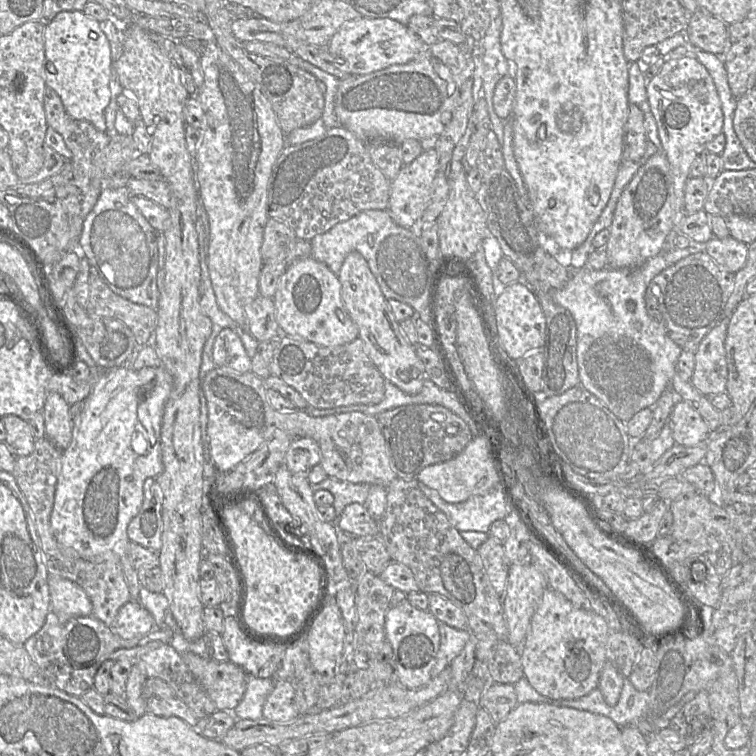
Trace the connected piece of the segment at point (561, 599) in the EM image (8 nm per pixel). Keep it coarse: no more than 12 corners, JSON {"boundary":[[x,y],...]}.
{"boundary":[[547,587],[519,649],[548,698],[597,688],[608,623]]}

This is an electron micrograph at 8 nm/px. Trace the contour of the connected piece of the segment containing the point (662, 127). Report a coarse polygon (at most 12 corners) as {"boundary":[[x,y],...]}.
{"boundary":[[695,58],[646,85],[676,174],[723,134],[714,81]]}

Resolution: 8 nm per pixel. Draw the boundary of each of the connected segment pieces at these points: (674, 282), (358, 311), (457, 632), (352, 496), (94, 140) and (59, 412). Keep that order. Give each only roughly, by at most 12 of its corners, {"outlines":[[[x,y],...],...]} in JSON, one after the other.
{"outlines":[[[705,251],[658,274],[646,310],[695,353],[720,324],[735,273]],[[365,258],[337,273],[365,352],[410,395],[426,379]],[[439,622],[432,678],[449,667],[472,637]],[[328,477],[313,484],[328,490],[339,517],[352,503],[365,504],[369,485]],[[48,87],[48,127],[71,152],[73,178],[54,196],[76,243],[105,180],[138,151],[132,136],[111,136],[71,118]],[[47,393],[42,409],[45,437],[69,446],[74,421],[70,405]]]}

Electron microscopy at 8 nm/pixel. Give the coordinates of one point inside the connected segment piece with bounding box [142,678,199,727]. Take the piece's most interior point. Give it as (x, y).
(160, 699)

